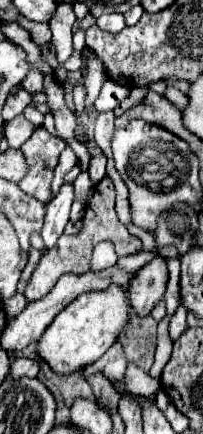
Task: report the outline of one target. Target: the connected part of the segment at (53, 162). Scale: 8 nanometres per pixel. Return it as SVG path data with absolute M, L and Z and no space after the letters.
M38 128L22 146L28 164L28 174L22 178L22 190L40 202L51 200L51 182L62 148L66 148L66 144L56 136L48 136L46 128Z

